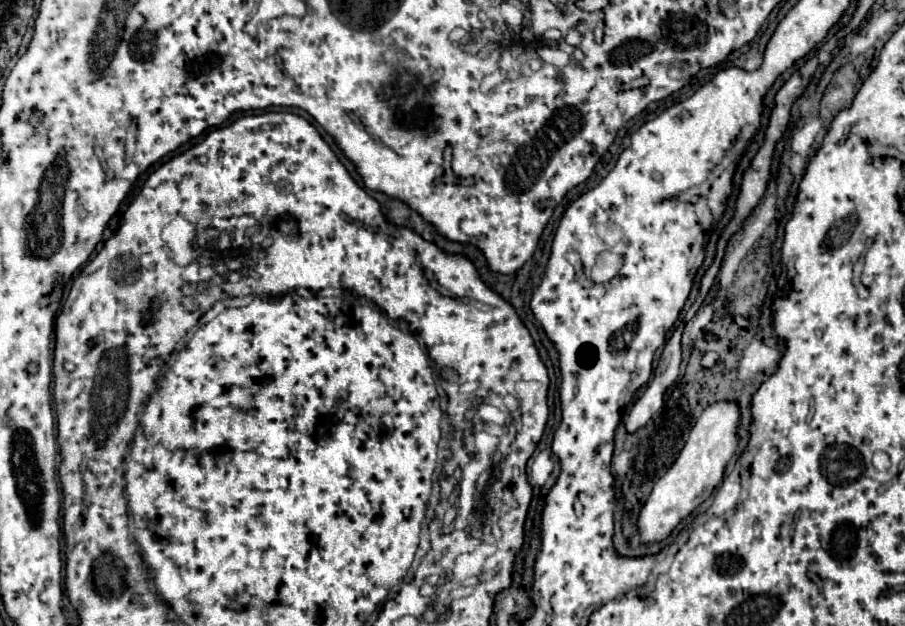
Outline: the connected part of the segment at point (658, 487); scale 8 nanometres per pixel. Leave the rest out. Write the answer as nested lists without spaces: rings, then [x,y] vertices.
[[[716,402],[708,406],[696,424],[690,430],[690,436],[680,450],[676,462],[672,468],[654,484],[650,496],[642,504],[638,518],[636,518],[636,528],[640,534],[640,544],[656,544],[666,540],[672,530],[686,518],[690,516],[712,492],[714,488],[722,482],[722,474],[726,464],[736,452],[736,428],[740,422],[740,412],[738,412],[736,402]]]

